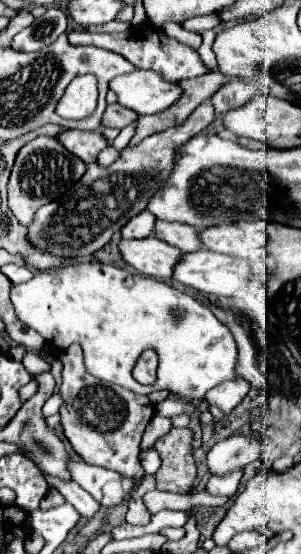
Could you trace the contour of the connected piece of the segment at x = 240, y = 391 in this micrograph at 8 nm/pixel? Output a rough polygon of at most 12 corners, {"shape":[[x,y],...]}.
{"shape":[[242,378],[206,393],[209,404],[230,413],[246,396]]}

